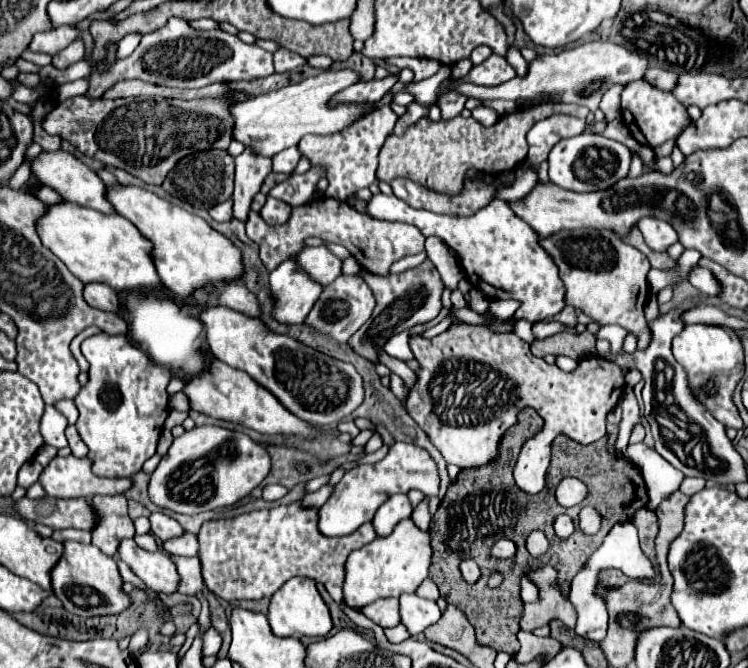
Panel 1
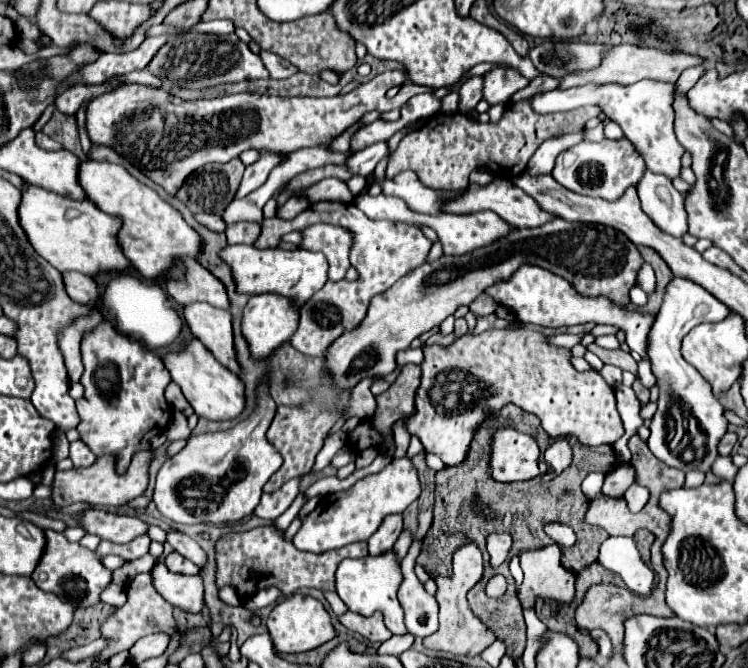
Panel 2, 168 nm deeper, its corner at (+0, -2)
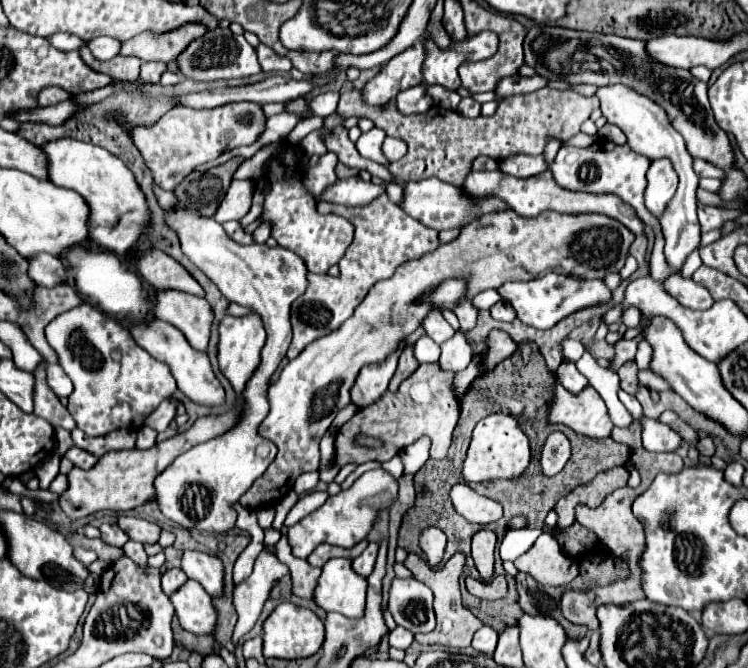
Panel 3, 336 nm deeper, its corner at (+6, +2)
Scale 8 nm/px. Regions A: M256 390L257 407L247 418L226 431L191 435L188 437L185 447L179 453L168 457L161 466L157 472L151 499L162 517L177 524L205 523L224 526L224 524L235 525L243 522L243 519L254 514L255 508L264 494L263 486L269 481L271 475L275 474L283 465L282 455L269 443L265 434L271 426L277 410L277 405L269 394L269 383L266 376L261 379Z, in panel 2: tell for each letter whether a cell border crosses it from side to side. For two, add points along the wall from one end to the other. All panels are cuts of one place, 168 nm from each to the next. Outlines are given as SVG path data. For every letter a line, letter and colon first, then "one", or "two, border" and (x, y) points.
A: one

